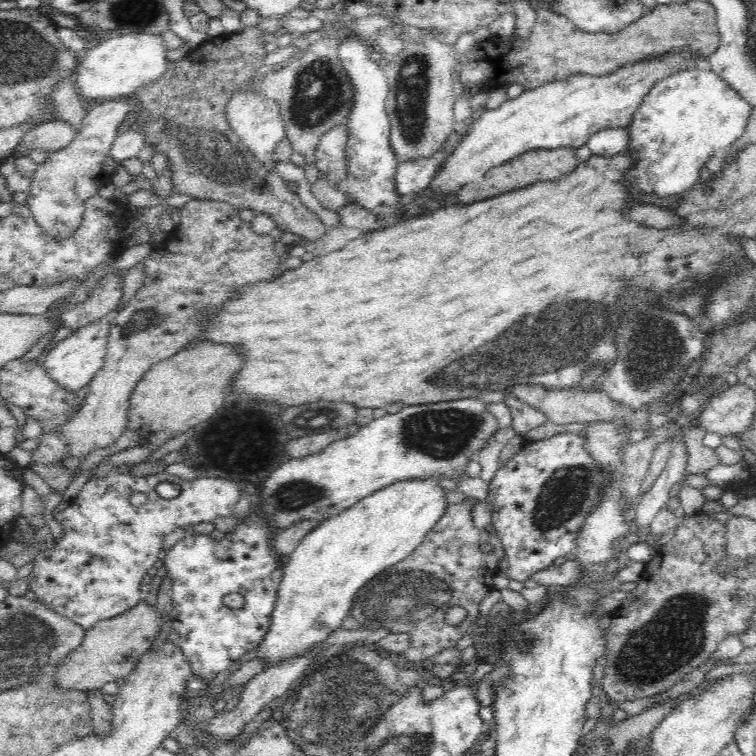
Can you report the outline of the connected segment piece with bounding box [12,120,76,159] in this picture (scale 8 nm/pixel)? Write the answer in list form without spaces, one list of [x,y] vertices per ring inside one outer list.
[[[64,120],[44,122],[31,129],[16,146],[12,159],[24,157],[28,151],[43,150],[46,153],[64,150],[74,140],[75,129]]]

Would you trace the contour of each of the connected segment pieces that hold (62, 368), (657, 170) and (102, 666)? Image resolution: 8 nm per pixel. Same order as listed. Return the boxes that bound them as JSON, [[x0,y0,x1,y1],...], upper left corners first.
[[43,302,126,392],[626,66,753,198],[55,601,164,691]]

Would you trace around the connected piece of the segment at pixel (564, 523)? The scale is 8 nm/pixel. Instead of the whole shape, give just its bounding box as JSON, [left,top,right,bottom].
[485,432,609,583]

